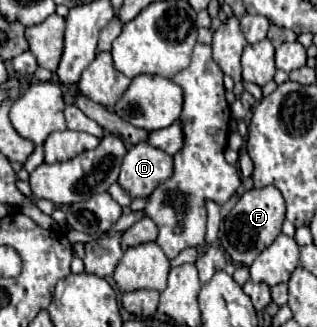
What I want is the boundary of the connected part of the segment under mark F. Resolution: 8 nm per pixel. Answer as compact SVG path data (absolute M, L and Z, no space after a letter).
M276 187L246 191L224 221L224 235L222 235L224 251L230 255L234 263L248 267L282 233L284 215L286 215L284 197L280 195L280 191L276 191Z

